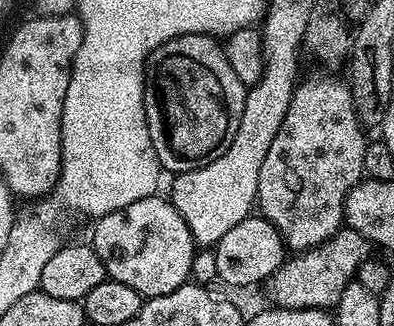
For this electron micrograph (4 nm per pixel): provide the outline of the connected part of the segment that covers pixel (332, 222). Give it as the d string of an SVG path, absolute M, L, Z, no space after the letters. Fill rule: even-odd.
M310 78L307 82L306 79L299 81L298 85L294 87L292 104L288 104L288 116L284 116L284 124L280 124L280 132L276 132L276 140L272 140L272 148L268 148L268 156L264 156L264 165L260 168L257 209L260 211L261 217L267 218L281 232L282 241L294 252L316 248L332 236L336 236L339 230L343 229L348 192L352 192L355 184L363 181L364 178L362 169L364 168L364 148L368 141L368 135L365 134L367 131L357 116L351 87L343 79L342 82L338 78Z

